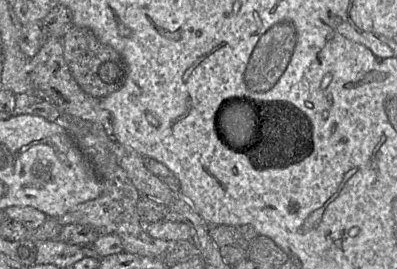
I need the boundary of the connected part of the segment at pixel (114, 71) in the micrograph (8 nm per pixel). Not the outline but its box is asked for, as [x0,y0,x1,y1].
[62,26,128,99]

